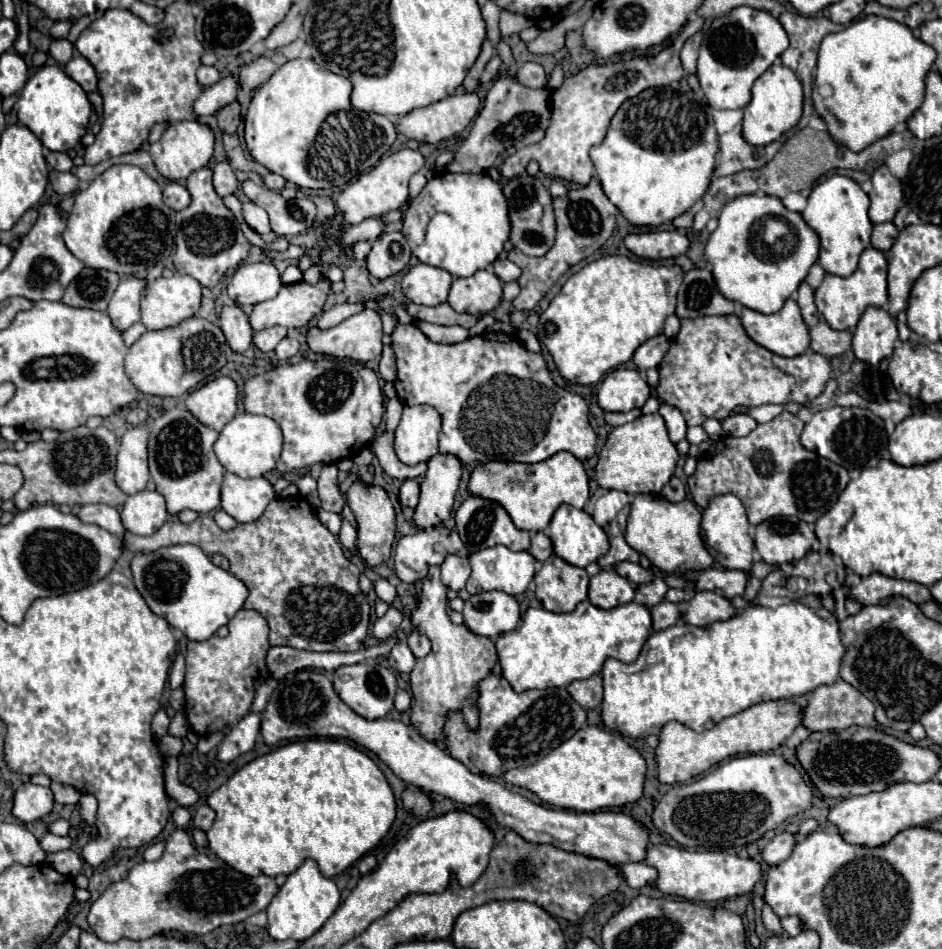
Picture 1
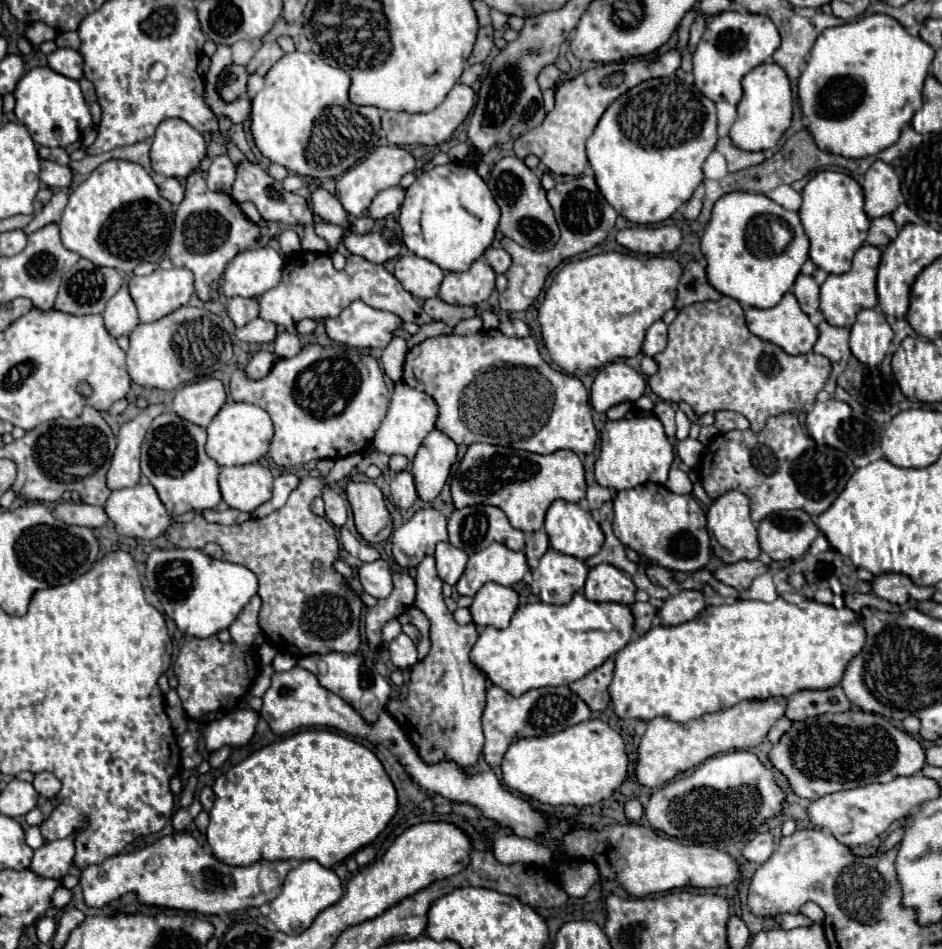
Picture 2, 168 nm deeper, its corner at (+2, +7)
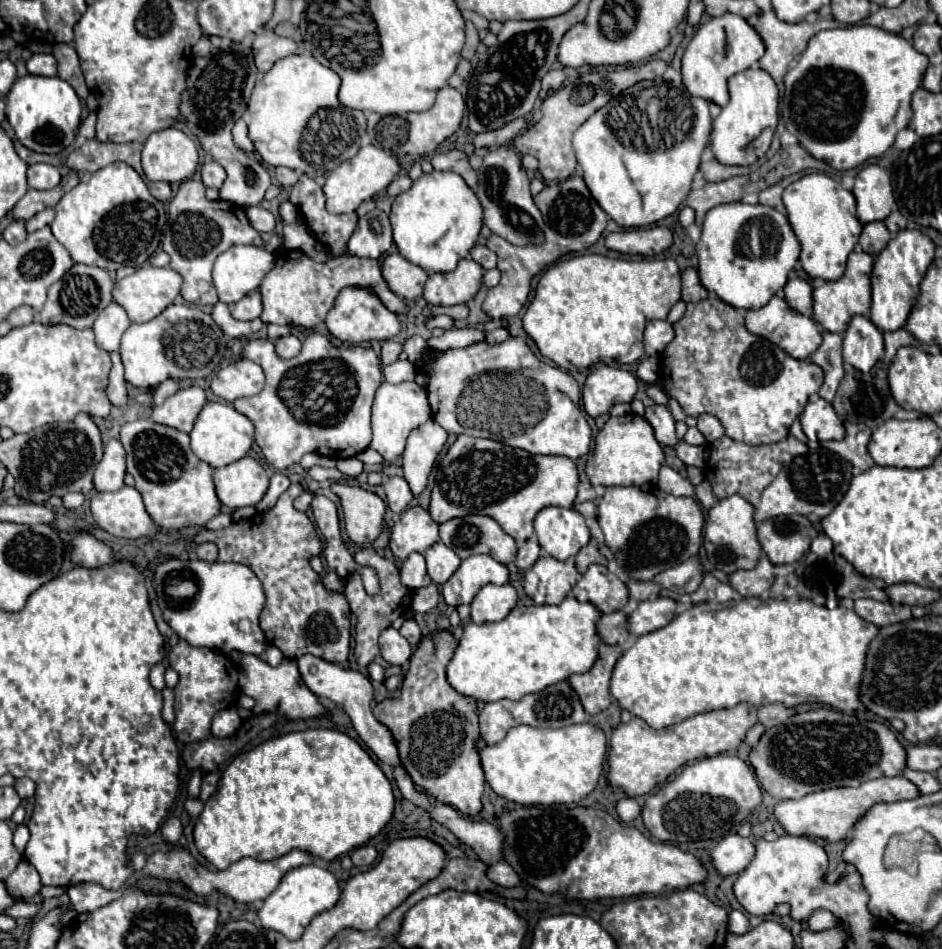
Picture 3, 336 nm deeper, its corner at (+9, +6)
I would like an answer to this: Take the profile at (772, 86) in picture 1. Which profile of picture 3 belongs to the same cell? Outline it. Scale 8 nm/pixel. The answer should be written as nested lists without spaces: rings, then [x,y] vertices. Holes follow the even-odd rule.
[[[748,68],[728,78],[730,100],[712,126],[712,152],[724,166],[748,166],[766,154],[778,126],[778,88],[762,68]]]

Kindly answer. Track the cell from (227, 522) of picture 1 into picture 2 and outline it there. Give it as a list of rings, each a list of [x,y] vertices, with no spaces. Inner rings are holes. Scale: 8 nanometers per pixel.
[[[283,473],[283,475],[279,475],[279,477],[275,479],[275,483],[273,483],[273,497],[271,497],[265,505],[261,505],[259,509],[255,509],[255,511],[251,513],[251,517],[253,517],[253,519],[265,517],[265,515],[269,515],[271,511],[283,507],[285,501],[287,501],[287,497],[289,497],[289,493],[291,493],[297,485],[299,485],[297,475],[293,475],[293,473]]]

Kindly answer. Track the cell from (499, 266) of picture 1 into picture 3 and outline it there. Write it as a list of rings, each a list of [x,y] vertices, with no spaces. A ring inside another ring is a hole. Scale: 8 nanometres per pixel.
[[[476,244],[472,250],[470,250],[470,256],[482,266],[482,268],[496,268],[496,254],[490,250],[490,248],[486,248],[484,244]]]

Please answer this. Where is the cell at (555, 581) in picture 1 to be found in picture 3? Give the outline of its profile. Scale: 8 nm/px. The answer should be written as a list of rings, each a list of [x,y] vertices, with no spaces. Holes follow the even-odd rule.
[[[542,556],[530,570],[526,570],[524,592],[536,604],[560,604],[579,579],[580,574],[572,560],[560,562],[552,556]]]

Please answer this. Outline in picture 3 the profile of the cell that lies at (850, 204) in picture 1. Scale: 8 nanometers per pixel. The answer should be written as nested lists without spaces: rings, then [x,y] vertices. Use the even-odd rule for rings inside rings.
[[[806,174],[792,182],[784,194],[788,222],[802,246],[800,262],[810,278],[838,280],[844,274],[848,254],[854,250],[863,225],[856,217],[856,200],[852,192],[844,190],[836,180],[826,174]]]

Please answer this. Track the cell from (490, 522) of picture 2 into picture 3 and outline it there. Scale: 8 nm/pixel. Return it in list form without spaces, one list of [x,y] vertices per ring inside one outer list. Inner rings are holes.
[[[488,516],[452,518],[440,524],[440,540],[452,548],[462,560],[474,554],[488,554],[496,562],[510,564],[516,558],[516,542],[504,534],[496,520]]]

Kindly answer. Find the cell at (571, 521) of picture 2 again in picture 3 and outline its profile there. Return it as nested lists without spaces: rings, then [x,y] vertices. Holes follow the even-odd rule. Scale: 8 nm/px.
[[[542,508],[534,520],[534,530],[540,548],[558,560],[574,558],[590,540],[590,530],[584,516],[574,508]]]

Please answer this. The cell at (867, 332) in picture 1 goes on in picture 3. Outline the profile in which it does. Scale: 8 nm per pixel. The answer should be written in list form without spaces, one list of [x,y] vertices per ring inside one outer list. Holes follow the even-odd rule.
[[[854,316],[842,344],[842,358],[860,372],[870,372],[884,354],[882,332],[864,316]]]

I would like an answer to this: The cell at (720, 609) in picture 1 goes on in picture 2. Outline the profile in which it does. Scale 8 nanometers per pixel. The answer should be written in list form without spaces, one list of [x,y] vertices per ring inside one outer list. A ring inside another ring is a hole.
[[[681,591],[675,597],[669,597],[665,605],[659,609],[659,617],[663,625],[679,625],[685,621],[693,621],[701,609],[705,609],[705,597],[703,591]]]

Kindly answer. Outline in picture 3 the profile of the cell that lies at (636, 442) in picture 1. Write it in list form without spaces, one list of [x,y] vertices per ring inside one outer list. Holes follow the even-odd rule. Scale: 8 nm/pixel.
[[[638,414],[610,416],[596,436],[594,454],[586,464],[586,474],[592,486],[642,486],[658,480],[658,470],[664,464],[664,450],[654,438],[652,426]]]

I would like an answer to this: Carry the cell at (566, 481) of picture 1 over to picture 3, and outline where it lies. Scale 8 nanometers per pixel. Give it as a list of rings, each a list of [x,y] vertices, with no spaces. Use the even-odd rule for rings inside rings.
[[[460,434],[436,466],[436,484],[428,512],[438,524],[468,514],[490,516],[522,544],[534,534],[532,522],[542,508],[572,508],[578,483],[576,464],[566,456],[534,456],[496,440]]]

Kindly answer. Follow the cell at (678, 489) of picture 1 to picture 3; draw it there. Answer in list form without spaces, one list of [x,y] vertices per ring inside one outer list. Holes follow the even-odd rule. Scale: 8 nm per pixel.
[[[666,464],[660,468],[658,488],[672,496],[694,496],[694,486]]]

